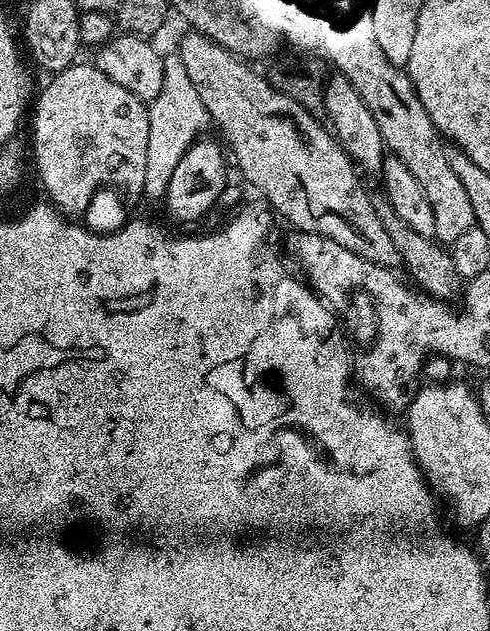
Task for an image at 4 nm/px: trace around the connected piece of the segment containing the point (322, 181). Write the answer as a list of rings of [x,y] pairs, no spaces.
[[[187,33],[179,43],[177,56],[183,62],[197,95],[201,95],[201,103],[205,103],[210,124],[219,128],[218,136],[229,150],[234,168],[236,165],[243,172],[244,179],[264,197],[262,200],[278,216],[280,213],[289,224],[295,225],[291,227],[298,232],[320,233],[325,235],[325,239],[341,243],[341,247],[348,248],[370,263],[392,271],[398,270],[401,260],[397,246],[393,239],[389,239],[389,231],[385,231],[381,219],[377,219],[377,211],[373,211],[372,194],[367,193],[363,186],[364,178],[357,172],[355,162],[339,146],[338,140],[315,122],[316,114],[310,109],[304,109],[301,103],[289,99],[289,95],[275,91],[259,71],[253,71],[247,66],[250,64],[220,47],[203,33]]]

